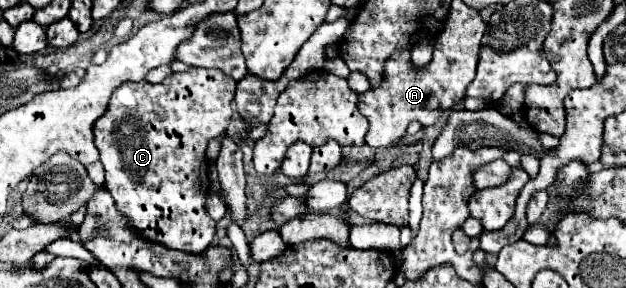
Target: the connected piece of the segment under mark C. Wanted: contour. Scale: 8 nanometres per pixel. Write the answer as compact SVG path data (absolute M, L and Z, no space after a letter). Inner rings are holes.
M203 68L171 74L161 84L151 84L147 80L123 82L123 86L113 92L105 114L95 122L93 136L105 166L105 188L115 198L121 214L129 218L131 226L135 226L143 238L195 254L203 252L213 242L217 222L205 208L209 192L205 150L209 140L223 136L227 130L235 84L237 82L227 78L223 72Z

